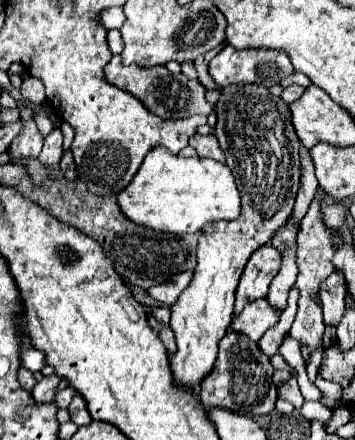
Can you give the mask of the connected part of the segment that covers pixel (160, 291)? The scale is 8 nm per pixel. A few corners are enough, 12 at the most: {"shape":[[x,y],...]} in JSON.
{"shape":[[179,273],[149,293],[163,307],[179,299],[191,281],[191,273]]}

